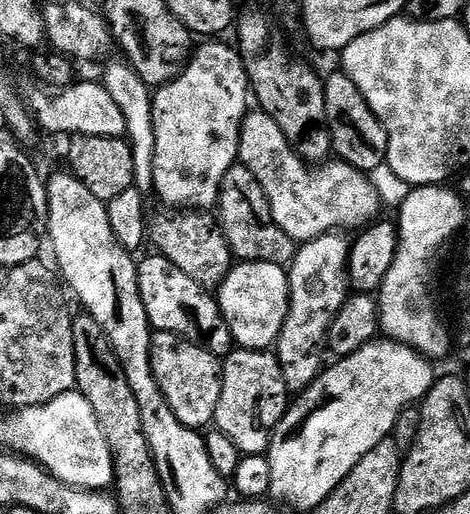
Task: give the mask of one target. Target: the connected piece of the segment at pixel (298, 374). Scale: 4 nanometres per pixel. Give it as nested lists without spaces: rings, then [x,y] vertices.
[[[339,231],[322,233],[300,244],[295,262],[289,265],[291,302],[277,342],[279,366],[288,394],[305,392],[325,368],[323,353],[327,332],[349,296],[349,262],[345,260],[345,251],[351,251],[352,242],[343,238],[343,235]]]

